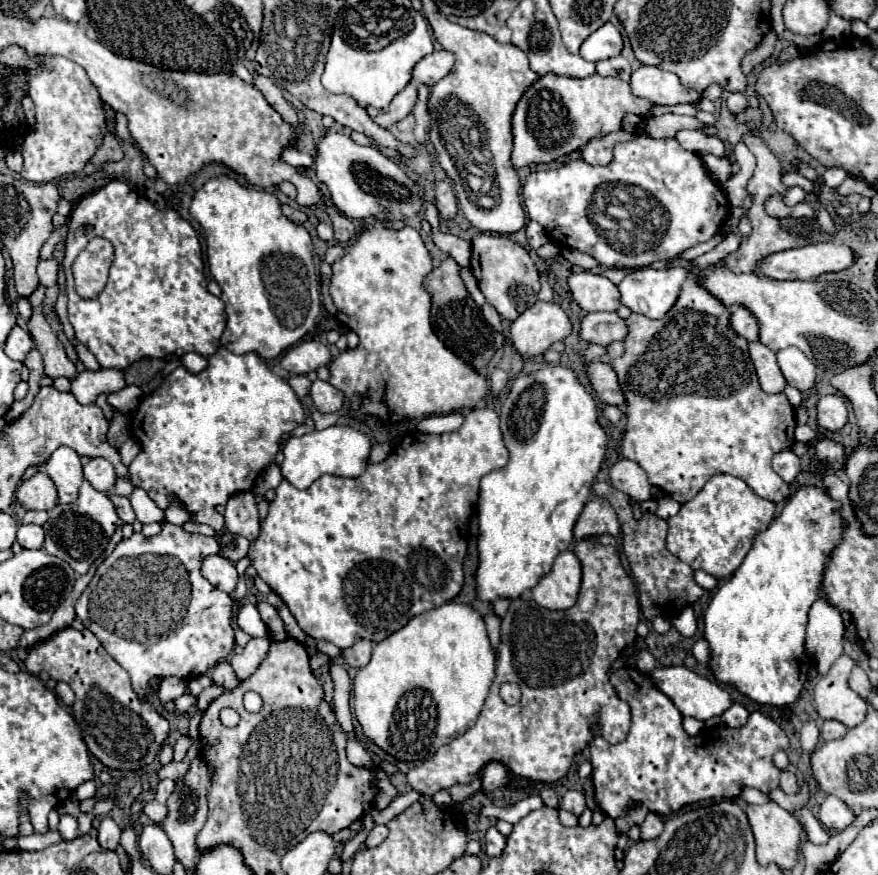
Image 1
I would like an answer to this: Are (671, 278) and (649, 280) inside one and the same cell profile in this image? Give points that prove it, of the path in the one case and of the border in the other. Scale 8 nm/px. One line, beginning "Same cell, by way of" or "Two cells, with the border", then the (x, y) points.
Same cell, by way of (661, 286)

